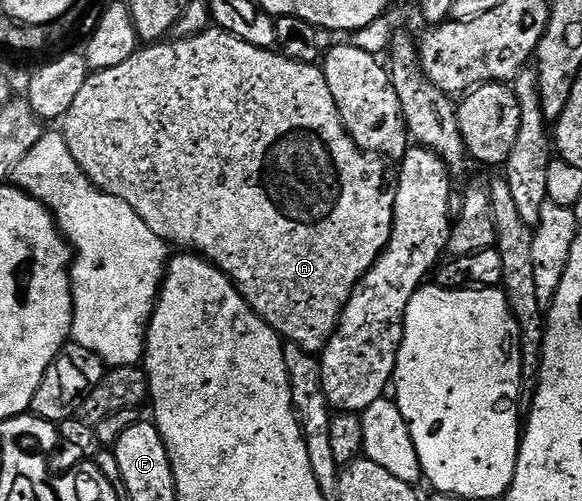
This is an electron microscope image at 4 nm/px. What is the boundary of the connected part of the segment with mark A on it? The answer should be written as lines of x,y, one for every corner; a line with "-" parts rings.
209,26
203,32
195,34
195,36
186,36
182,39
174,38
169,42
154,42
149,46
139,47
138,51
132,54
132,58
128,58
128,62
120,62
120,66
112,66
108,70
100,70
99,72
91,71
90,76
84,82
84,87
80,90
80,95
76,97
76,102
72,102
72,110
68,110
68,114
61,121
60,131
68,142
68,150
72,154
72,158
76,158
80,170
84,170
84,174
101,192
107,192
124,202
128,202
128,206
132,206
132,210
136,210
136,214
140,214
140,218
144,218
144,222
148,222
148,230
152,230
152,234
156,234
160,239
165,240
167,245
173,246
175,249
178,247
178,250
189,250
191,253
205,256
210,263
217,266
238,287
238,293
246,299
248,306
271,330
277,332
283,341
289,342
295,348
301,348
304,352
318,354
326,347
326,344
332,338
334,329
338,326
338,317
341,316
343,308
350,300
351,294
354,293
354,287
361,282
362,275
382,257
382,252
390,241
392,226
394,225
394,207
396,206
397,192
392,168
390,172
389,166
386,165
389,163
383,157
363,152
361,148
356,146
356,142
352,137
346,133
346,127
342,124
338,107
332,98
332,90
324,78
321,67
318,64
301,64
299,60
290,60
269,48
257,48
248,42
244,42
239,36
233,36
231,32
225,32
223,28

